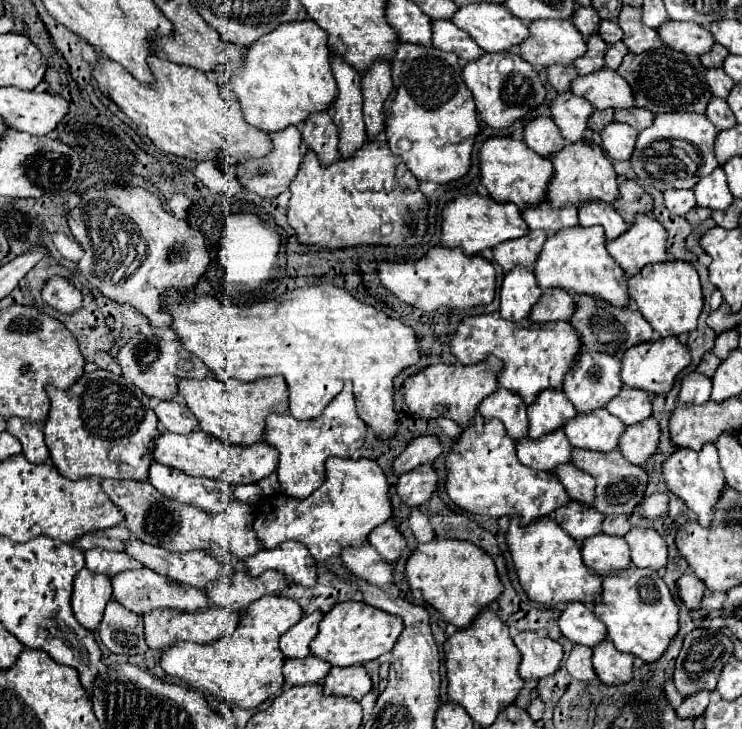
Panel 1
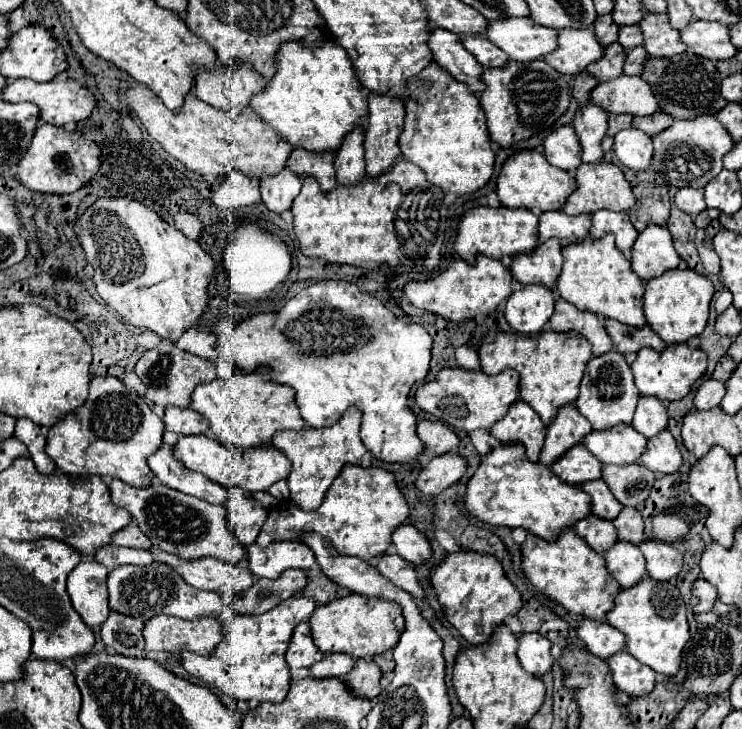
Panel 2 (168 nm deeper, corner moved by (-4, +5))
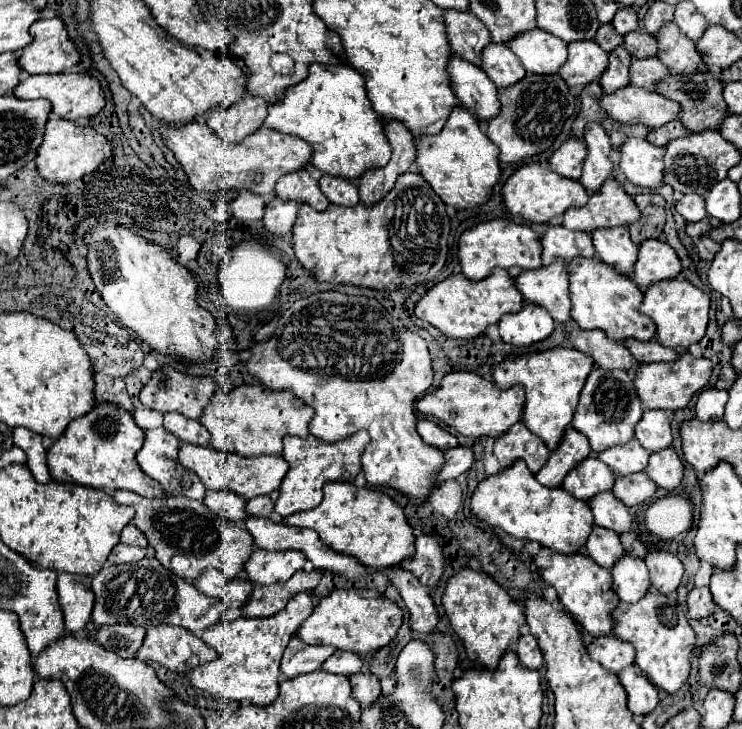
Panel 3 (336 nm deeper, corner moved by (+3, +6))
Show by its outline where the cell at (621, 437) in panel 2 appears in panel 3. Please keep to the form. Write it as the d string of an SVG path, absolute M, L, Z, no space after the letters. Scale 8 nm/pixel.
M632 439L626 445L604 449L602 453L596 453L596 457L604 461L616 475L630 475L630 473L644 471L644 467L648 465L650 451L642 449L642 445L638 445L638 439Z

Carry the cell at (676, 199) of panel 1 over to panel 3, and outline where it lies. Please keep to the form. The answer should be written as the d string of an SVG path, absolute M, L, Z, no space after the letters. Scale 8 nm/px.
M682 195L682 199L676 203L676 211L688 223L694 223L694 221L708 217L708 213L704 209L704 197L700 197L700 195Z

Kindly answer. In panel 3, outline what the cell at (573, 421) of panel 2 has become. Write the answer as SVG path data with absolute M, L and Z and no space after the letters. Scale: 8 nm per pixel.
M574 427L566 429L566 437L562 437L562 445L550 453L546 465L536 473L538 483L546 487L560 487L564 475L574 469L582 459L590 455L590 443L582 433L578 433Z

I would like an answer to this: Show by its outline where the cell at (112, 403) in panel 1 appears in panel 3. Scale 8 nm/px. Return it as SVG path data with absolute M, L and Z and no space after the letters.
M98 401L86 415L70 421L66 431L48 449L48 467L54 481L78 483L94 489L116 491L128 489L144 497L166 495L162 485L150 479L136 463L136 453L142 449L144 431L134 421L132 413L124 407Z

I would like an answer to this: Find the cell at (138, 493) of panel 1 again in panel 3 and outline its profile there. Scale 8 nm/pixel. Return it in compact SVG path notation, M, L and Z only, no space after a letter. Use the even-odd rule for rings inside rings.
M114 491L112 497L118 505L128 505L136 509L134 525L146 535L148 545L156 549L156 559L168 571L180 575L182 579L196 579L206 567L216 567L226 577L236 577L242 573L244 563L252 553L254 541L250 533L246 533L246 529L238 527L236 523L218 517L202 501L194 501L186 497L172 497L172 495L150 499L150 497L130 493L130 491ZM176 555L182 555L190 561L186 571L180 571L172 565L172 559Z

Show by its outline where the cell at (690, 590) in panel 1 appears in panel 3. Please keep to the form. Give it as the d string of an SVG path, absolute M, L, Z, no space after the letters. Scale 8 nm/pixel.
M694 587L688 593L688 617L690 619L702 619L712 613L714 601L708 587Z

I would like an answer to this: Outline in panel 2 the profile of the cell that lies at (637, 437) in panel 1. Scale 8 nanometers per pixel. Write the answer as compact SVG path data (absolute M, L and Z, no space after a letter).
M663 430L663 434L649 440L649 450L645 452L645 458L641 458L641 464L653 470L657 476L673 474L683 466L681 452L669 430Z

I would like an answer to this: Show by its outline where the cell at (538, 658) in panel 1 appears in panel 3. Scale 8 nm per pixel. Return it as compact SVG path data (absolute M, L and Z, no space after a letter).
M530 633L520 635L518 647L516 647L516 655L518 655L518 661L526 669L540 669L544 665L544 657L542 657L542 651L538 647L538 641Z

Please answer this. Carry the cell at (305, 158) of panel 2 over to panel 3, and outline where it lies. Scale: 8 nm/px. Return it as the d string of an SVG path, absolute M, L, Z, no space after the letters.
M298 169L298 173L286 173L286 177L280 177L276 183L276 195L280 199L310 203L316 211L324 211L328 205L328 199L308 169Z

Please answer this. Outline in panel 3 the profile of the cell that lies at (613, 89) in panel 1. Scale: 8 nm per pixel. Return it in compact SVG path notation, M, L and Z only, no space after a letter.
M634 85L618 89L618 93L602 95L602 109L616 121L622 123L642 123L646 127L660 127L672 119L678 119L678 103L666 99L664 95L648 89L638 89Z

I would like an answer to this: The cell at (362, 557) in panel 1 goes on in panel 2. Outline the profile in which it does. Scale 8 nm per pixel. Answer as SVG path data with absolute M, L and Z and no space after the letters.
M383 554L381 558L375 560L375 564L385 578L389 578L395 586L403 588L405 592L409 592L415 600L425 598L425 592L417 580L415 568L409 562L405 562L399 554Z

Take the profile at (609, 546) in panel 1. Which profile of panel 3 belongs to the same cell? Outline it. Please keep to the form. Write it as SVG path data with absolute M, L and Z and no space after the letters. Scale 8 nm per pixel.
M632 555L620 557L612 567L612 577L614 577L614 591L626 603L638 601L650 589L648 569L640 557Z

